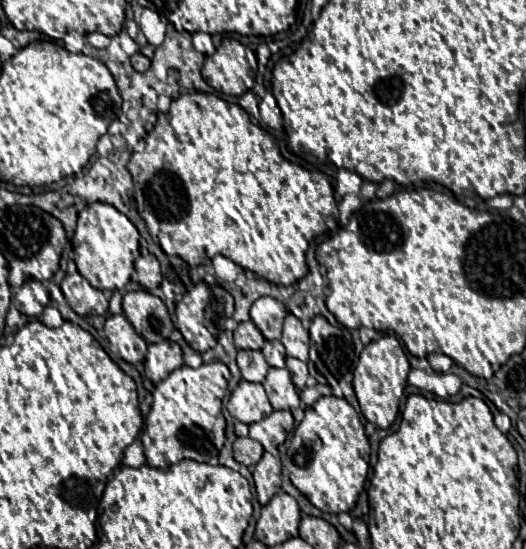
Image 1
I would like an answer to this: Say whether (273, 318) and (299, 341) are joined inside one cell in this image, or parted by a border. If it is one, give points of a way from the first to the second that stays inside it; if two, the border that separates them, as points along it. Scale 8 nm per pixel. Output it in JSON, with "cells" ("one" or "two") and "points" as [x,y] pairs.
{"cells":"two","points":[[280,341],[280,339],[282,338],[283,324],[285,318],[287,317],[288,311]]}

